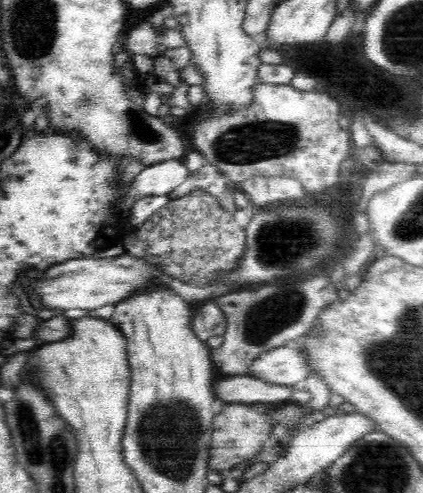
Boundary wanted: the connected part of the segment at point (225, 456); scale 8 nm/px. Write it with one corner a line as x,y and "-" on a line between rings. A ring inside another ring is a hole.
227,404
215,415
209,452
209,471
221,473
261,454
264,442
272,437
274,425
268,413
256,411
254,406

